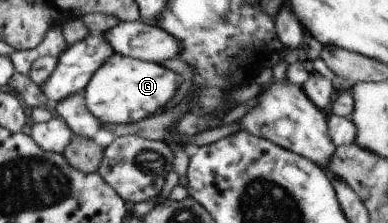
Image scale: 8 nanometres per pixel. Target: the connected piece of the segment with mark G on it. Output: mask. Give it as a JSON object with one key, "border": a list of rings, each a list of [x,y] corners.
{"border":[[[113,54],[82,89],[85,107],[100,123],[130,124],[161,113],[181,85],[182,79],[155,62]]]}

